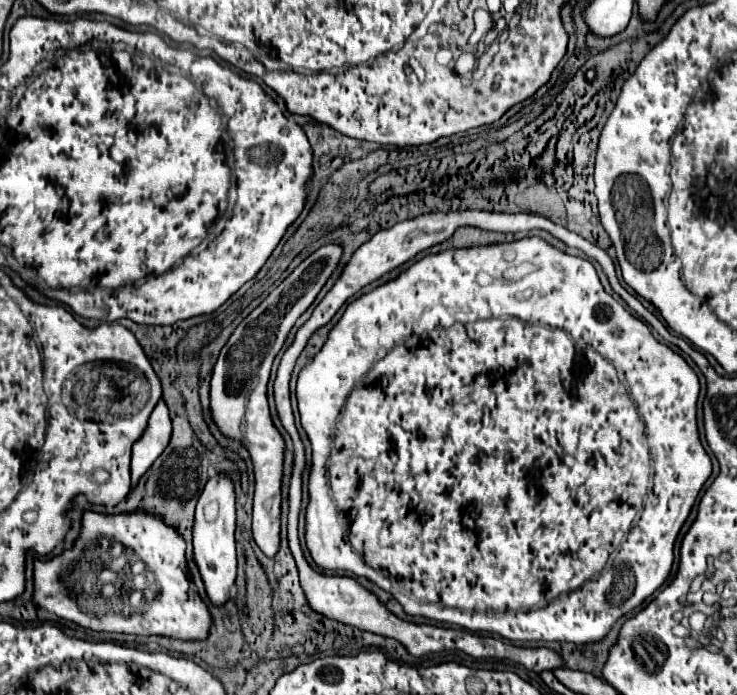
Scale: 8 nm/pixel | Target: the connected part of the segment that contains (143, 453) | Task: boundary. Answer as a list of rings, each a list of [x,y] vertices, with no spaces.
[[[161,399],[149,417],[149,425],[143,437],[133,445],[133,461],[131,461],[133,483],[137,483],[139,477],[143,477],[143,473],[147,473],[147,469],[163,453],[167,441],[171,441],[171,429],[173,427],[169,419],[169,409]]]

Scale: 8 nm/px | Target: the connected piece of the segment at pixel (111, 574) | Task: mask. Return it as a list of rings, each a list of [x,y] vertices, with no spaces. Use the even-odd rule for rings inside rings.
[[[93,511],[85,513],[81,537],[75,541],[73,549],[51,561],[35,561],[33,603],[95,631],[205,639],[211,627],[209,611],[187,573],[185,541],[175,529],[167,527],[161,517],[153,517],[145,511],[111,517]],[[63,579],[67,579],[67,587]]]

